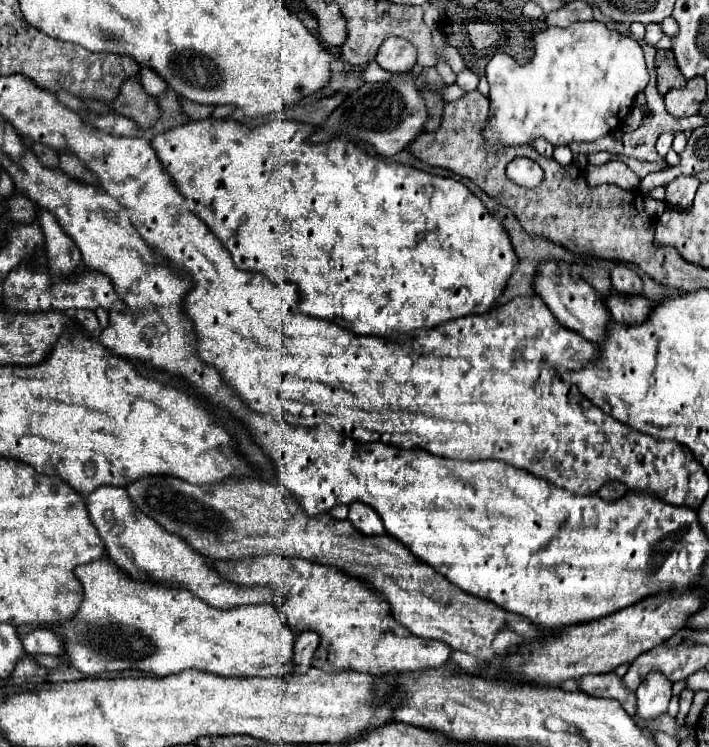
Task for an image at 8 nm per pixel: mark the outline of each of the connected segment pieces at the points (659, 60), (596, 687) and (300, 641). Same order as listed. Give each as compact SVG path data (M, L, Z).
M658 50L656 52L656 72L658 72L658 92L662 96L670 88L682 88L686 84L686 78L678 68L672 50Z
M614 672L592 676L592 678L580 678L578 686L582 692L598 696L598 698L616 698L628 714L634 714L634 710L636 710L636 706L634 706L636 694L628 694L628 690L624 690L620 686L620 678Z
M302 632L298 638L296 638L296 672L304 672L312 666L312 656L318 648L318 642L310 642L310 632Z

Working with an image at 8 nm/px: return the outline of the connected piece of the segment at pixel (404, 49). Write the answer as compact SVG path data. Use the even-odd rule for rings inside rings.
M386 38L376 54L376 62L390 72L408 72L416 62L416 48L404 38Z

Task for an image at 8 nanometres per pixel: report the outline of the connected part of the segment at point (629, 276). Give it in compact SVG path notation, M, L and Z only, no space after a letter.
M618 266L612 270L612 286L618 294L626 294L626 296L638 296L642 294L642 280L636 272L632 272L630 268Z

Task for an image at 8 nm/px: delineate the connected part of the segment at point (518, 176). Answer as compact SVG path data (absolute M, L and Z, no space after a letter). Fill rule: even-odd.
M526 158L512 160L508 164L508 180L524 188L536 188L544 182L544 170Z

